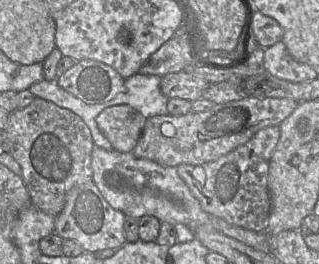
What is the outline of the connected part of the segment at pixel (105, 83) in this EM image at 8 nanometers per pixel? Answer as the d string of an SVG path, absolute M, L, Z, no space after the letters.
M77 61L57 79L59 87L86 104L105 103L125 91L125 79L102 62Z

